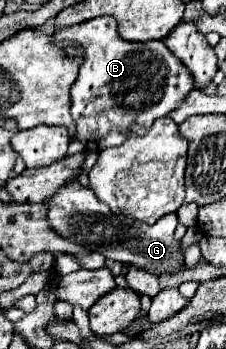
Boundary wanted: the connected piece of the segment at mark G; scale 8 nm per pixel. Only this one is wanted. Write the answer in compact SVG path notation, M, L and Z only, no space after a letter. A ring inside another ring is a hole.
M77 181L63 187L63 191L59 191L59 195L55 195L55 199L47 201L45 205L49 205L49 223L55 231L59 231L59 235L105 255L105 259L133 265L153 275L175 275L183 269L185 261L181 241L173 237L177 215L165 215L155 225L139 223L135 219L121 221L111 213L107 203L101 203L91 189L79 185Z

